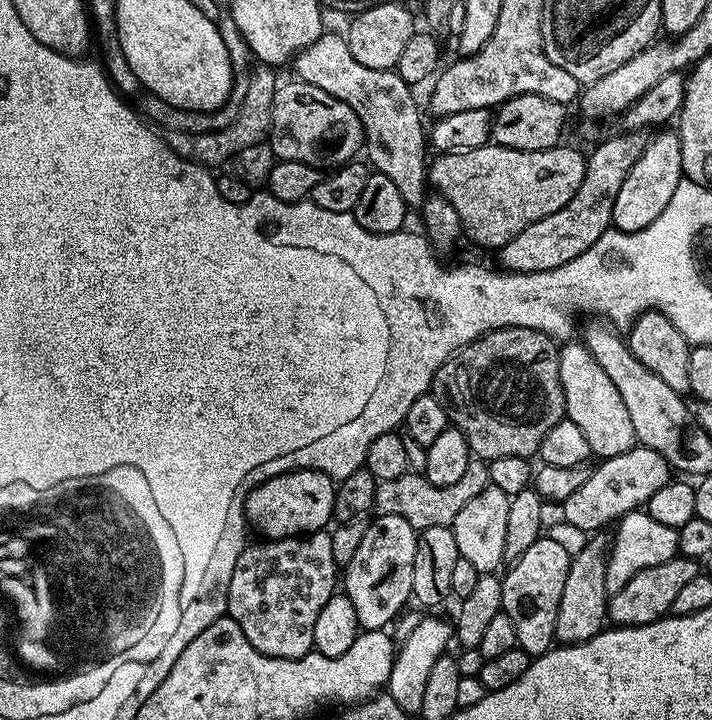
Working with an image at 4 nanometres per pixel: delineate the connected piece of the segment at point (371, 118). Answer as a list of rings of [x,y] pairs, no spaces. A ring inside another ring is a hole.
[[[331,30],[325,31],[313,44],[302,49],[294,61],[295,79],[301,84],[318,86],[318,90],[326,90],[334,98],[346,102],[358,114],[364,127],[364,143],[366,160],[375,171],[386,174],[394,186],[398,186],[398,194],[409,206],[423,205],[426,195],[426,159],[424,160],[424,144],[426,148],[426,124],[420,121],[420,108],[416,105],[413,85],[408,84],[394,70],[374,70],[370,66],[362,66],[354,54],[350,54],[347,39]]]

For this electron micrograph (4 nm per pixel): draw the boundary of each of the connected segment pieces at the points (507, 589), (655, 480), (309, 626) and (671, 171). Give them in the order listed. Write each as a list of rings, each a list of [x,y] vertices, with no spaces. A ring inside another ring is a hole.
[[[544,534],[538,542],[534,542],[534,546],[527,548],[522,558],[511,561],[509,568],[512,569],[508,573],[503,573],[502,610],[514,621],[518,647],[526,650],[530,657],[546,654],[557,643],[558,602],[562,602],[562,590],[566,586],[571,561],[566,549]]]
[[[639,446],[626,450],[626,454],[603,458],[597,464],[600,465],[592,468],[585,484],[576,493],[570,494],[562,505],[562,519],[589,534],[599,533],[607,524],[608,527],[615,525],[628,512],[643,509],[648,500],[654,498],[654,493],[662,490],[662,486],[666,486],[674,476],[673,469],[668,467],[666,458],[662,458],[658,450]]]
[[[321,530],[307,536],[287,536],[281,540],[264,538],[259,542],[261,544],[249,543],[242,549],[230,574],[227,615],[242,626],[242,634],[246,634],[254,650],[274,658],[302,658],[313,651],[314,622],[338,588],[338,566],[334,562],[331,535]]]
[[[668,130],[657,131],[660,133],[649,139],[646,150],[642,150],[642,158],[634,162],[634,170],[626,174],[626,182],[622,182],[618,198],[614,198],[612,228],[617,232],[637,232],[650,226],[650,222],[670,206],[670,198],[674,198],[674,190],[678,190],[678,182],[685,179],[680,137],[675,131],[664,131]]]

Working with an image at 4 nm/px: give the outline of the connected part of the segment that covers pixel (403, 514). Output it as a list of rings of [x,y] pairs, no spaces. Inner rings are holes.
[[[473,458],[468,463],[462,478],[458,478],[454,486],[434,486],[434,482],[427,480],[424,475],[410,470],[402,474],[402,478],[390,478],[377,483],[374,508],[385,516],[406,518],[406,522],[410,522],[410,526],[417,530],[430,526],[451,526],[454,518],[458,518],[458,510],[462,510],[466,502],[478,498],[478,494],[482,494],[482,490],[489,486],[487,463],[479,458]]]

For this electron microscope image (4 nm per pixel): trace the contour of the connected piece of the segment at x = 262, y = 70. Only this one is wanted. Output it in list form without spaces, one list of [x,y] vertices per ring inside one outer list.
[[[257,63],[252,69],[250,78],[250,94],[248,102],[242,106],[242,110],[236,113],[236,120],[217,132],[192,134],[165,131],[162,139],[174,154],[178,154],[183,160],[189,160],[195,164],[203,164],[209,170],[227,165],[228,159],[238,150],[246,150],[246,146],[263,144],[269,139],[272,130],[272,107],[274,106],[274,94],[278,87],[276,80],[277,69],[275,67]]]

